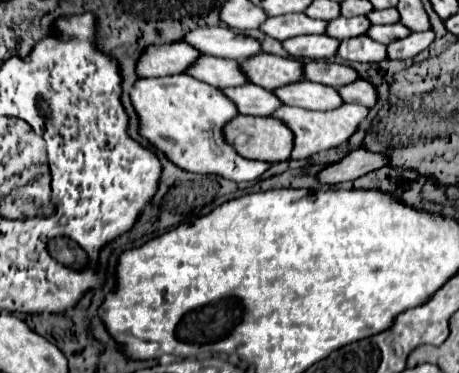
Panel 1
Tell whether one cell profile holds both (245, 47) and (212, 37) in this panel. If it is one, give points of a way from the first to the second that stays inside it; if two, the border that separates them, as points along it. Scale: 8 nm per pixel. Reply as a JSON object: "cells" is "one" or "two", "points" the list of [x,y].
{"cells":"one","points":[[226,47]]}

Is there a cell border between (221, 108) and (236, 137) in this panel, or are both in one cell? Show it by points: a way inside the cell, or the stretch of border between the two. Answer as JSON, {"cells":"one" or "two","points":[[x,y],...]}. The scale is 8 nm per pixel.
{"cells":"two","points":[[237,115],[224,126],[223,135],[226,142],[242,158],[269,162],[271,165]]}

